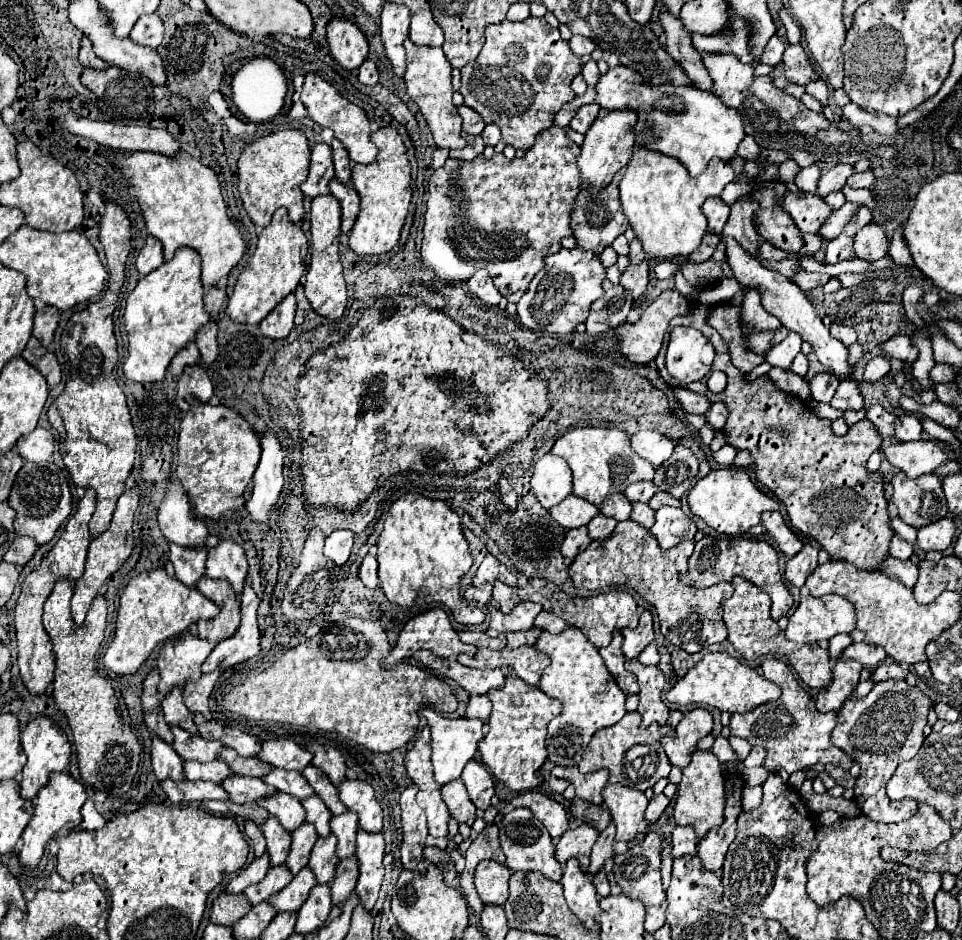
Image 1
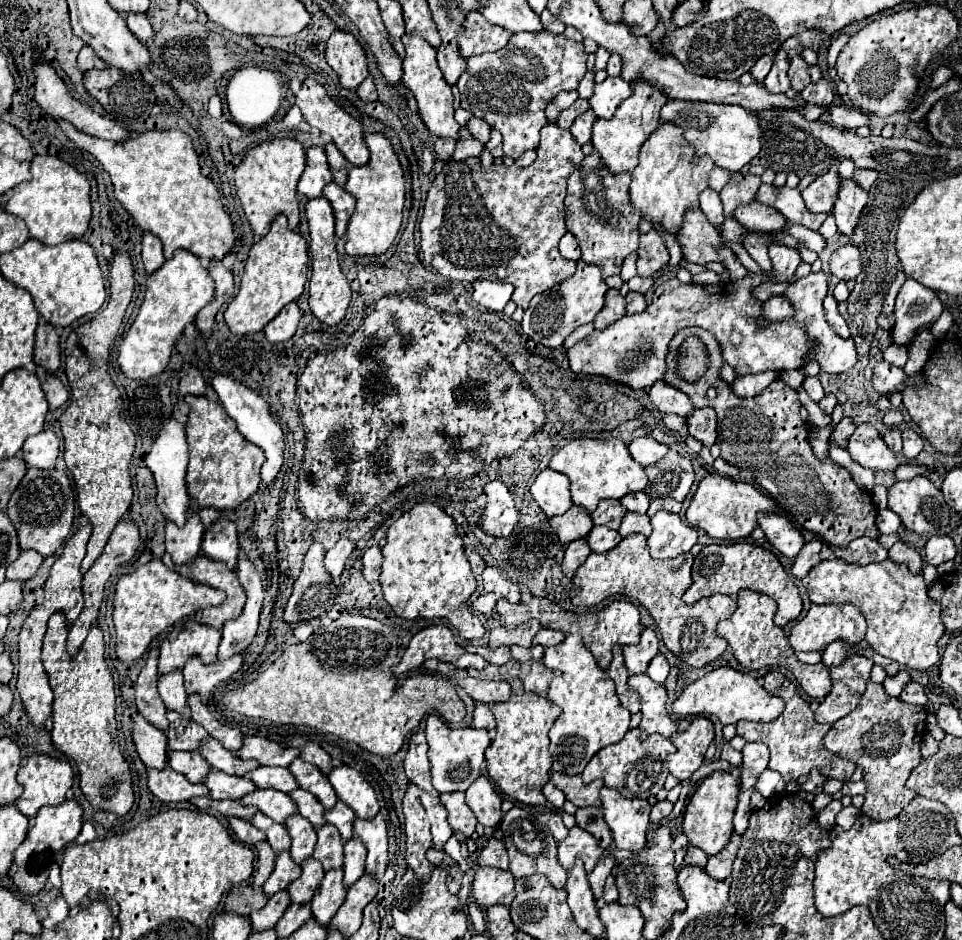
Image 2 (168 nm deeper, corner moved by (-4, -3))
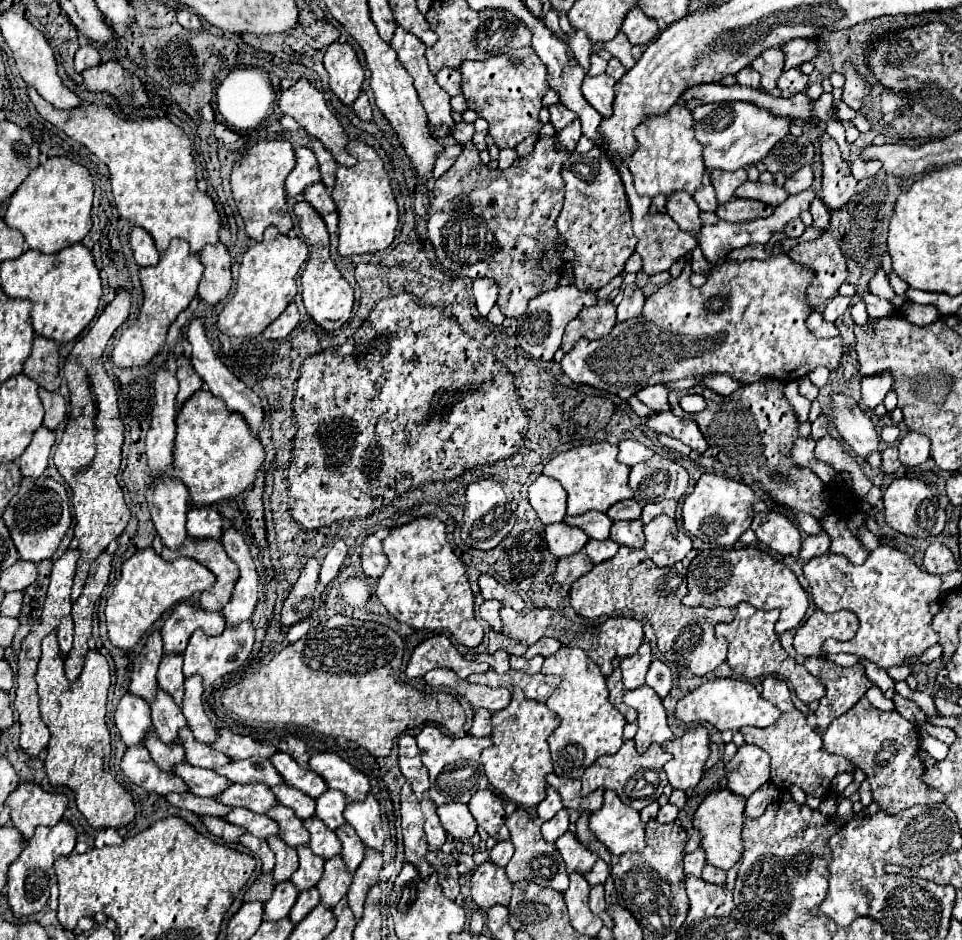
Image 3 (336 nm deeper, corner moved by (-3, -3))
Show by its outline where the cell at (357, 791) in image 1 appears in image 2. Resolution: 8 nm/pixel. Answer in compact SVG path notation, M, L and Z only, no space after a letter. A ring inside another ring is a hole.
M346 764L334 766L328 774L328 780L334 786L336 796L342 802L346 802L356 812L356 816L372 818L380 810L374 788L366 782L366 778L358 770Z

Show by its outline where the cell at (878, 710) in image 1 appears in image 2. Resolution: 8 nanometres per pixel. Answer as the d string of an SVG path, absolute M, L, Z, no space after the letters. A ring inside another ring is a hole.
M870 682L862 700L850 716L832 724L822 744L832 754L852 760L862 766L864 782L868 786L862 812L874 820L888 820L900 814L918 792L906 788L910 772L920 764L920 742L926 734L926 708L906 704L900 698L892 698L884 692L882 684Z

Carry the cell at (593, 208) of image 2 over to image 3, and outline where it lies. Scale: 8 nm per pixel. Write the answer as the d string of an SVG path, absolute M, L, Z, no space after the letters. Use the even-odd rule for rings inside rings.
M593 146L587 154L573 152L563 168L565 204L557 218L557 230L567 246L575 250L575 284L581 290L603 288L623 272L627 258L635 252L637 238L631 228L631 208L613 162Z

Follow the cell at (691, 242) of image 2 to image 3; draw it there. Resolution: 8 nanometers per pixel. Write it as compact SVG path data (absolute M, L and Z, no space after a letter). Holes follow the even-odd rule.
M677 192L677 196L669 196L667 202L667 214L677 222L677 226L685 232L699 234L701 230L701 218L699 218L699 208L693 200L691 194L687 192Z

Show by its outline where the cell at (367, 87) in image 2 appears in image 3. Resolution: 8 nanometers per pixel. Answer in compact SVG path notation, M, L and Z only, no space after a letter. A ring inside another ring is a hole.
M361 92L359 98L353 102L353 110L355 110L355 114L357 114L359 118L371 120L371 104L369 104L369 98L367 98L365 92Z

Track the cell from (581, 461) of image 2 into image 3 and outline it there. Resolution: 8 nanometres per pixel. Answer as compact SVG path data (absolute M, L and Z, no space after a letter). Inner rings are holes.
M597 442L591 446L579 446L561 452L559 456L545 464L543 474L559 480L567 492L569 516L579 516L589 510L607 512L607 508L611 508L615 502L633 496L633 490L629 486L629 466L617 460L617 452L619 452L617 446L609 442Z

